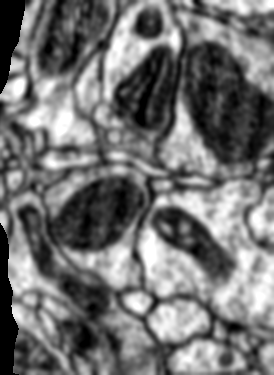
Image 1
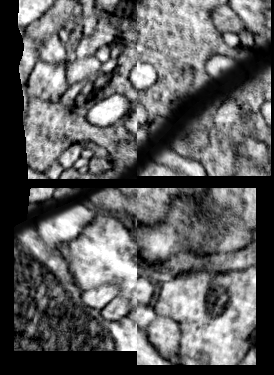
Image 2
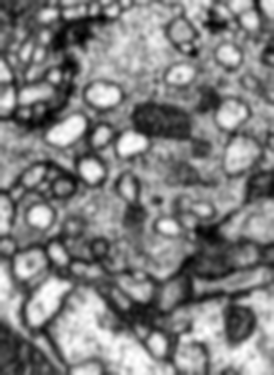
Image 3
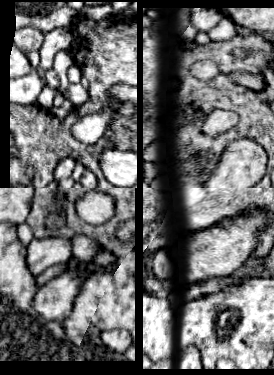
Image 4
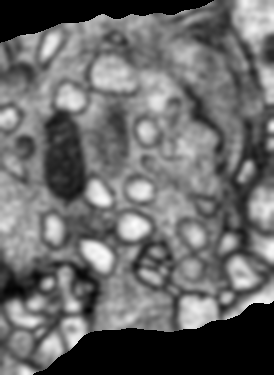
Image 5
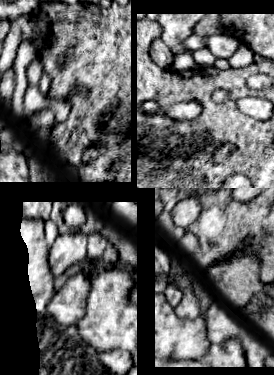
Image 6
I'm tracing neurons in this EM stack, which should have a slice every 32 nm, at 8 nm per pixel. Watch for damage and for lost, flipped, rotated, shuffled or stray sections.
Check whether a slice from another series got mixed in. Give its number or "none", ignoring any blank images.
1

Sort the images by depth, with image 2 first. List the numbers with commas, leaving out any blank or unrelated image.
2, 3, 5, 4, 6

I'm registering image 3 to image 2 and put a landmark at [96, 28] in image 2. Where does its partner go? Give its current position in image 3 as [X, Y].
[46, 51]

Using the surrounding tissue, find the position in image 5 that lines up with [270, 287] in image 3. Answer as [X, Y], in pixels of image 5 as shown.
[236, 25]

